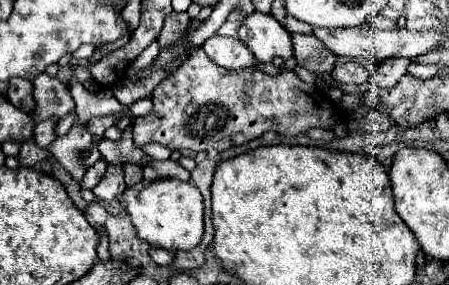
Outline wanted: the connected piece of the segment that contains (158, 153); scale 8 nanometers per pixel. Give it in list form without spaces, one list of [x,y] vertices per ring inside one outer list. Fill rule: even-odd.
[[[148,143],[148,145],[144,145],[144,147],[140,147],[146,155],[150,155],[152,159],[170,159],[170,149],[166,149],[166,147],[162,147],[160,143]]]

